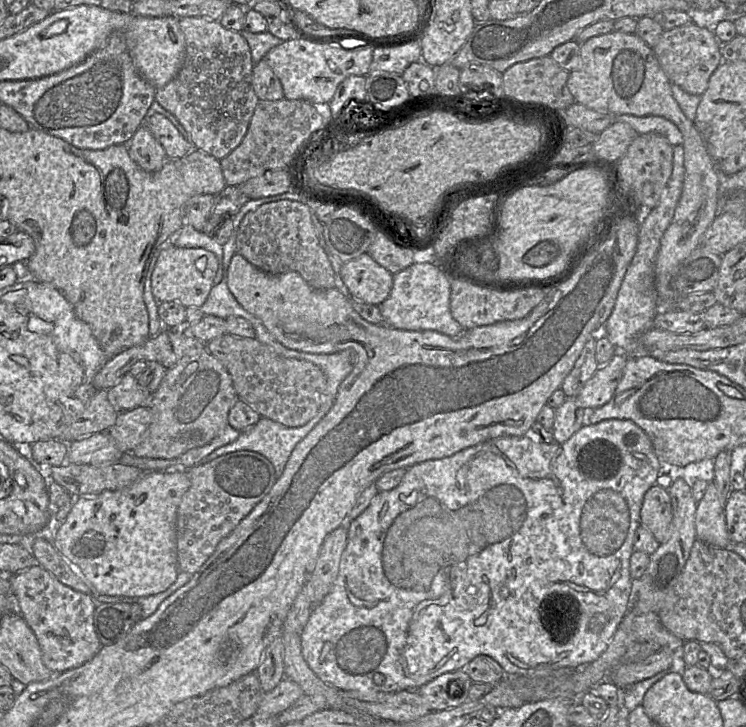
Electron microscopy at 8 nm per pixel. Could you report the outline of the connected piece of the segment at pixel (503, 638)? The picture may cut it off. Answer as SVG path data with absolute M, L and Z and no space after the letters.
M607 419L596 424L584 424L574 435L563 443L544 444L533 439L529 434L523 436L507 436L482 442L463 449L452 456L436 460L427 460L407 468L401 482L392 490L378 492L369 506L355 519L347 523L348 537L345 550L340 560L339 573L324 599L312 606L309 619L301 635L301 652L304 660L314 674L324 683L345 691L398 692L416 690L434 678L452 671L464 670L466 665L479 655L486 655L496 660L503 668L506 676L533 675L541 670L562 667L583 668L595 661L606 650L620 622L635 601L634 579L630 575L630 557L634 552L634 535L641 524L640 511L647 490L656 484L663 469L663 464L654 451L649 436L637 424L627 419Z

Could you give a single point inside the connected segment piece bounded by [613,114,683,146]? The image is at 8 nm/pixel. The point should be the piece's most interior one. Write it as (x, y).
(650, 123)

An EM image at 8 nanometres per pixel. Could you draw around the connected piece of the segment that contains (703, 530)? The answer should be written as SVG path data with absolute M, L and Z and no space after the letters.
M714 481L708 482L705 494L697 504L695 516L697 539L719 548L730 542L724 506Z

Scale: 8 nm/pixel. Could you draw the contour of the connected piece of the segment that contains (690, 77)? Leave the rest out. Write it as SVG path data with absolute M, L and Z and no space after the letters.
M693 22L664 30L653 51L661 68L673 84L687 93L699 96L705 92L711 75L722 62L721 44L714 32Z

